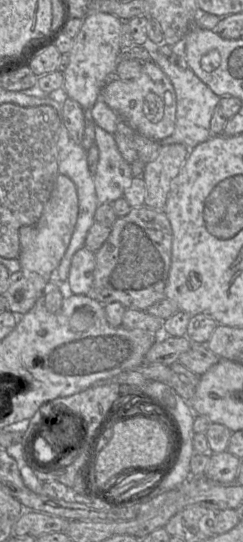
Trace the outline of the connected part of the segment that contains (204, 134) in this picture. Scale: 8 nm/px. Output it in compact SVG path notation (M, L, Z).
M149 38L142 45L147 48L149 60L154 62L171 81L177 100L176 124L174 132L165 139L159 141L160 144L183 144L192 149L198 144L208 140L211 136L210 122L213 112L219 105L220 97L216 95L194 72L187 66L179 66L173 60L159 50L159 46L150 42Z

